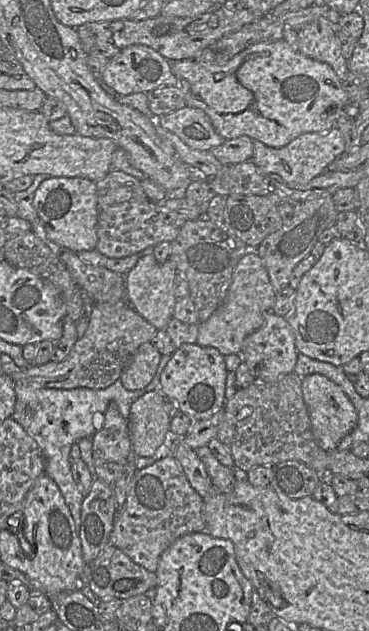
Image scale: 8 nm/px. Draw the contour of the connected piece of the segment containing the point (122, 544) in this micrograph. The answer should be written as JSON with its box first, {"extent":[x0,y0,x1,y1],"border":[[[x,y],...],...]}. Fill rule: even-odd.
{"extent":[109,456,205,572],"border":[[[165,456],[148,467],[136,470],[123,508],[116,514],[109,543],[133,562],[155,572],[160,555],[177,538],[205,531],[202,497],[193,489],[176,458]]]}

